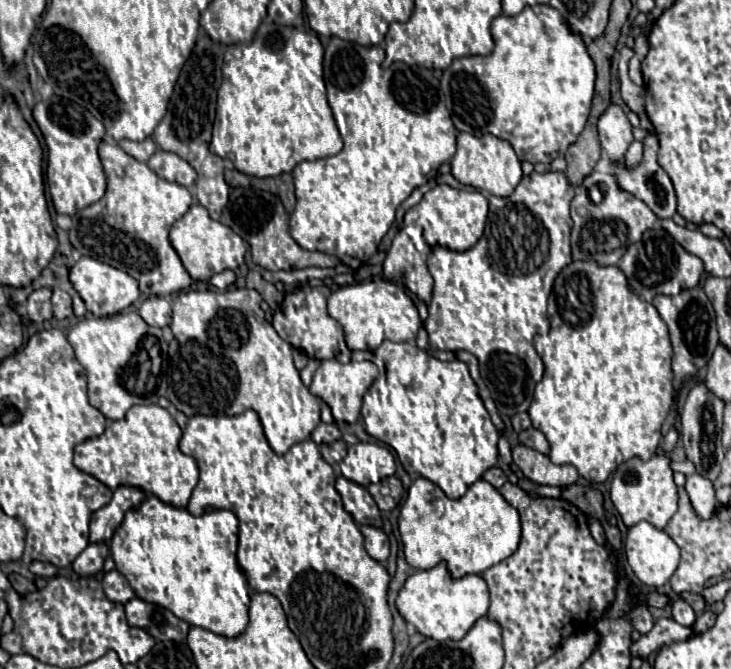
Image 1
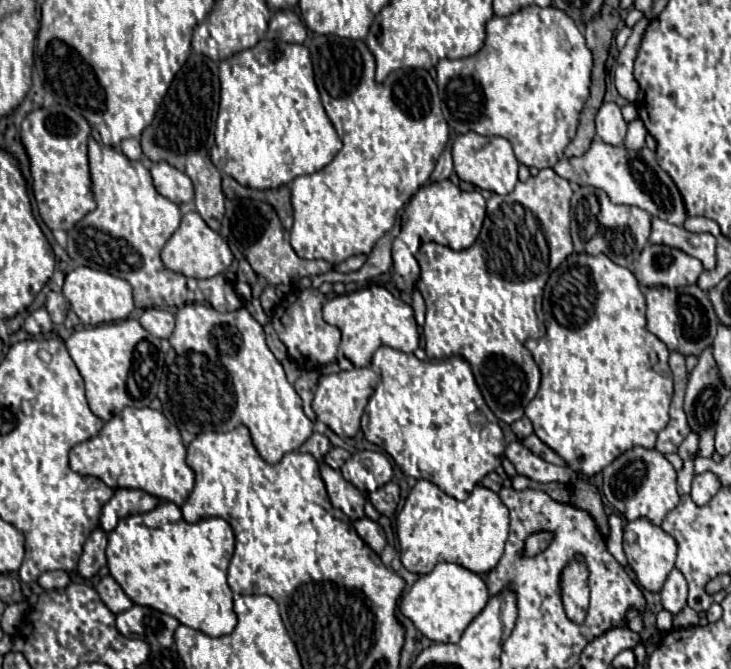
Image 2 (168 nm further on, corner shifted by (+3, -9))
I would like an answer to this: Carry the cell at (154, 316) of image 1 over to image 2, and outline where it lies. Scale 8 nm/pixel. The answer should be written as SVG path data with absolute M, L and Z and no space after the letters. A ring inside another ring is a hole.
M145 309L143 315L139 317L139 323L151 335L155 335L159 339L167 339L173 333L175 317L169 311L165 311L165 309Z

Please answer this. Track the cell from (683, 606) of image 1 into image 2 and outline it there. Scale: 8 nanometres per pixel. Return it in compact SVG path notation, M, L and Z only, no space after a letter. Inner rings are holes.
M677 569L669 573L665 587L661 591L661 599L663 599L663 609L669 611L671 615L677 615L687 605L687 581Z

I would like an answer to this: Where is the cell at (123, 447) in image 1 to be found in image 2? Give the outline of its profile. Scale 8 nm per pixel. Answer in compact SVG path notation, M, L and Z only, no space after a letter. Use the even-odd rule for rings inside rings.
M125 407L103 425L95 439L75 445L69 453L69 467L79 475L99 477L111 489L141 489L157 499L181 507L193 491L195 473L185 463L185 445L179 429L161 411Z

